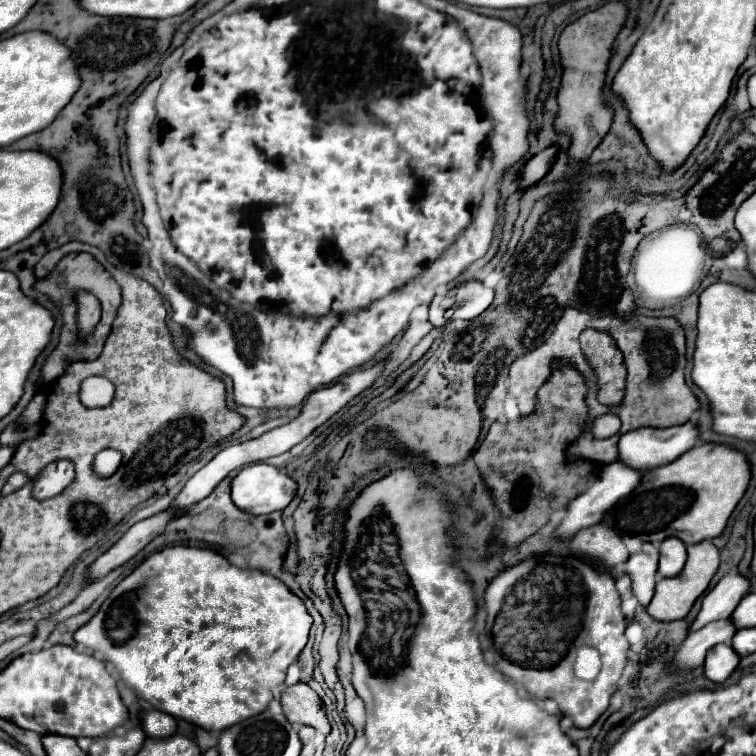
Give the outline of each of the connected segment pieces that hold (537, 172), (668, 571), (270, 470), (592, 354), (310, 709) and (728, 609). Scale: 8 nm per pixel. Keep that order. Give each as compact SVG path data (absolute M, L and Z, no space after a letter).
M552 144L548 146L546 150L538 152L534 158L530 158L522 170L522 184L520 184L520 190L526 190L528 186L540 182L552 168L554 160L556 160L556 152L558 152L558 146Z
M676 536L666 538L660 544L660 568L658 568L660 576L672 578L678 572L682 572L684 564L686 564L686 544Z
M250 464L244 466L230 484L232 502L254 516L270 514L276 510L284 510L294 494L296 482L286 474L278 472L270 464Z
M586 328L580 334L580 344L598 374L598 400L606 406L618 406L624 398L626 366L616 340L608 332Z
M298 682L284 690L282 710L292 724L306 724L316 728L324 736L330 734L330 722L324 714L324 704L308 684Z
M736 572L734 574L726 574L704 596L702 606L700 606L700 612L698 612L698 616L692 622L692 626L690 626L688 632L696 632L696 630L704 628L710 622L728 618L734 612L734 608L738 606L738 602L742 600L742 596L748 594L748 588L750 588L750 582L744 576L740 576Z

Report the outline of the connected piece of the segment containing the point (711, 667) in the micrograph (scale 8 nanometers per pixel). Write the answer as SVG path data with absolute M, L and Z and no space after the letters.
M718 644L708 652L708 656L704 660L704 676L710 682L720 684L734 672L734 668L738 666L738 660L740 660L740 656L732 650L732 646Z

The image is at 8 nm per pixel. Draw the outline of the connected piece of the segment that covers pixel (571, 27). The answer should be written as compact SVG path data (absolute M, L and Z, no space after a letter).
M608 2L598 10L586 12L572 24L568 24L560 36L558 48L562 56L562 84L558 90L558 106L560 112L556 116L556 130L570 134L572 146L568 154L572 160L586 160L592 150L602 142L608 134L614 118L614 110L604 104L604 84L606 84L606 70L612 58L612 44L626 24L628 6L626 2Z

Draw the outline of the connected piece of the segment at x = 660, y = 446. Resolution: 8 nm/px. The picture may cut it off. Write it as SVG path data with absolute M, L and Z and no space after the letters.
M686 422L686 424L664 428L664 430L638 428L636 432L628 432L626 436L622 436L618 448L620 448L620 462L624 462L632 468L638 468L638 470L652 470L656 466L676 460L680 454L694 448L696 444L700 444L700 430L694 422Z

